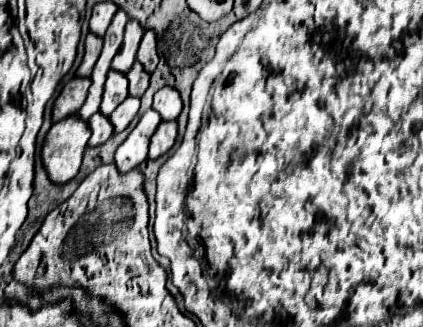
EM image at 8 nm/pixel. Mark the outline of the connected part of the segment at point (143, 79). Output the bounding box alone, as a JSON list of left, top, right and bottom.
[127,62,149,98]

